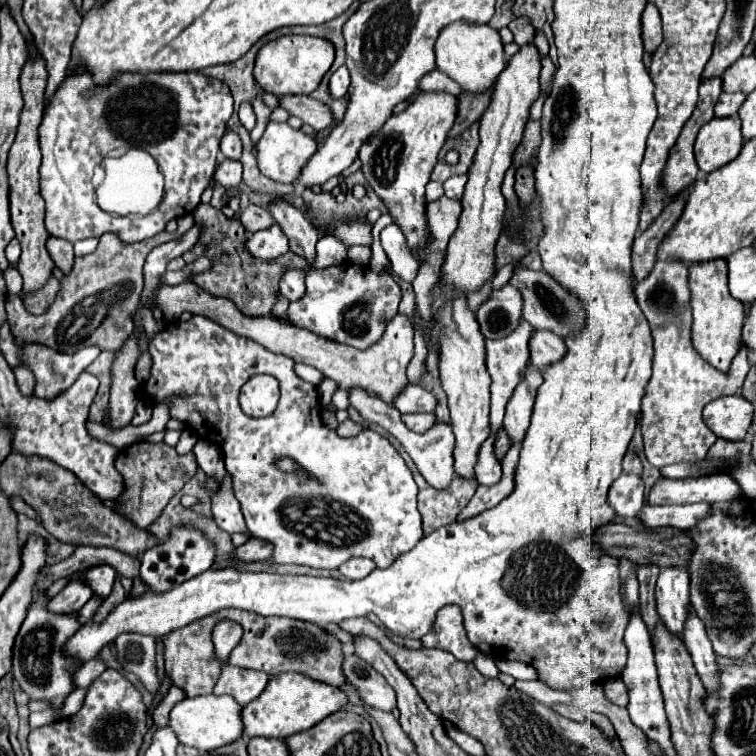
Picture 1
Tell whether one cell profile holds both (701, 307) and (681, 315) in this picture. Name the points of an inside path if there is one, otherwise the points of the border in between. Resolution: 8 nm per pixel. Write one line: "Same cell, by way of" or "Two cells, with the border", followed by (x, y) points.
Two cells, with the border (689, 267), (690, 304), (693, 314), (691, 339), (698, 356), (707, 360), (716, 370), (727, 374), (731, 370), (736, 354), (742, 348), (746, 348)

